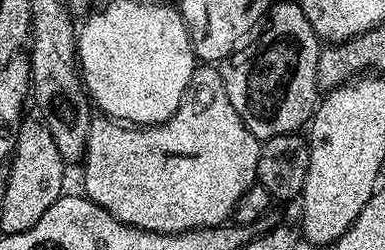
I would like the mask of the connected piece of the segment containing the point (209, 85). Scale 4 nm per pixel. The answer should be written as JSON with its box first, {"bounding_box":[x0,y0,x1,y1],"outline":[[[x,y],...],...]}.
{"bounding_box":[83,67,262,233],"outline":[[[194,67],[191,82],[175,114],[161,124],[126,126],[108,118],[97,119],[89,125],[83,161],[83,192],[119,222],[132,228],[172,233],[190,232],[192,228],[216,228],[232,217],[239,198],[257,183],[262,141],[257,140],[255,134],[247,130],[243,118],[235,114],[235,106],[231,106],[231,98],[227,98],[223,78],[216,67]]]}

